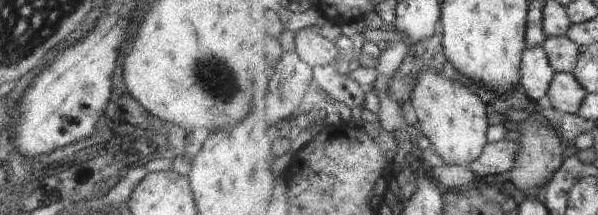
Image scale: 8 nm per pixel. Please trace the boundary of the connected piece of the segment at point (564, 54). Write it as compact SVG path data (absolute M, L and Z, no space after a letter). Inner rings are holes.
M551 36L544 45L555 72L575 72L579 64L580 46L571 37Z

